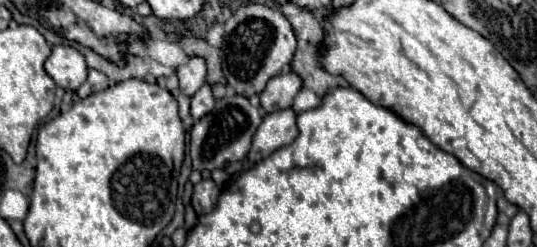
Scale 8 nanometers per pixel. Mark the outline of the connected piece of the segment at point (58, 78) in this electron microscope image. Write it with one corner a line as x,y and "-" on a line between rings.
53,46
51,56
45,60
45,70
65,90
77,90
87,80
85,58
73,46

